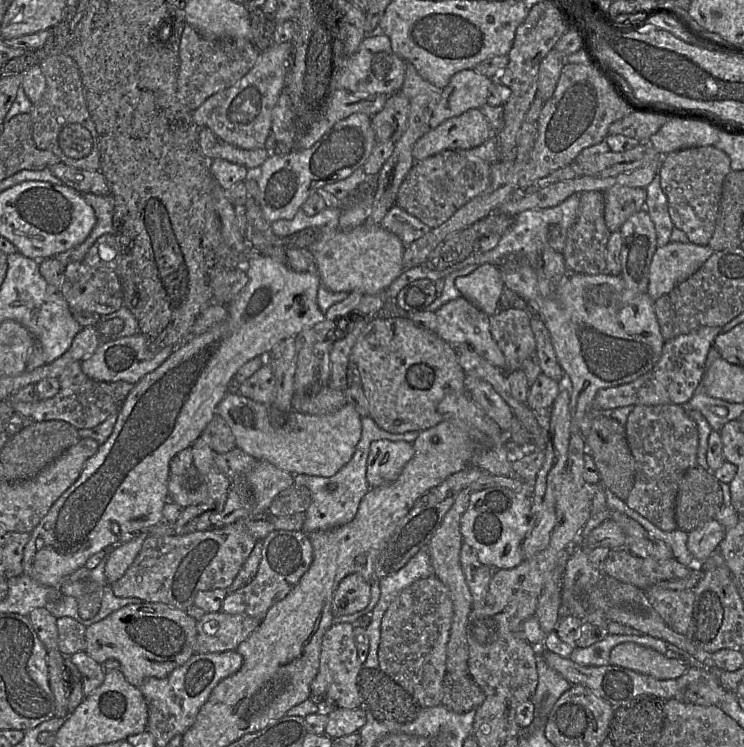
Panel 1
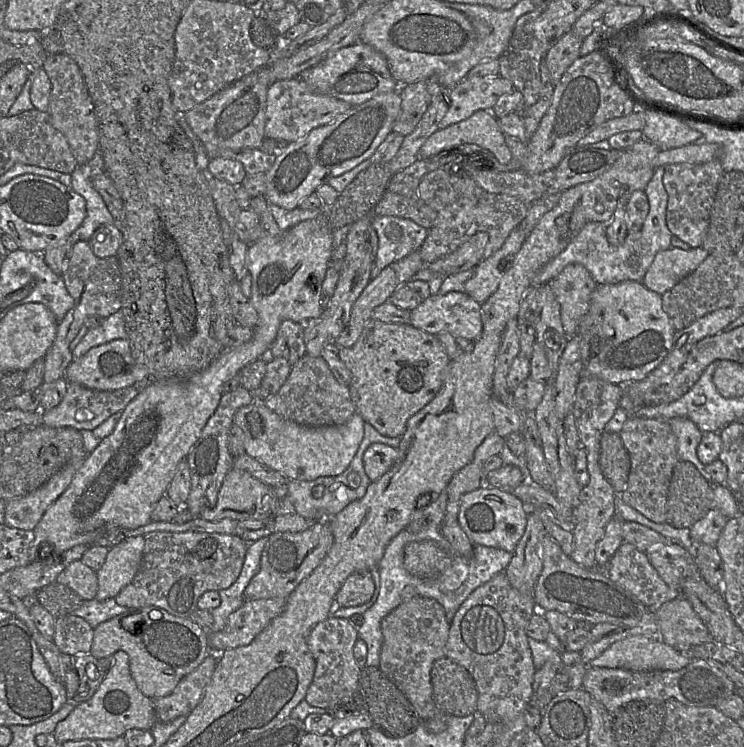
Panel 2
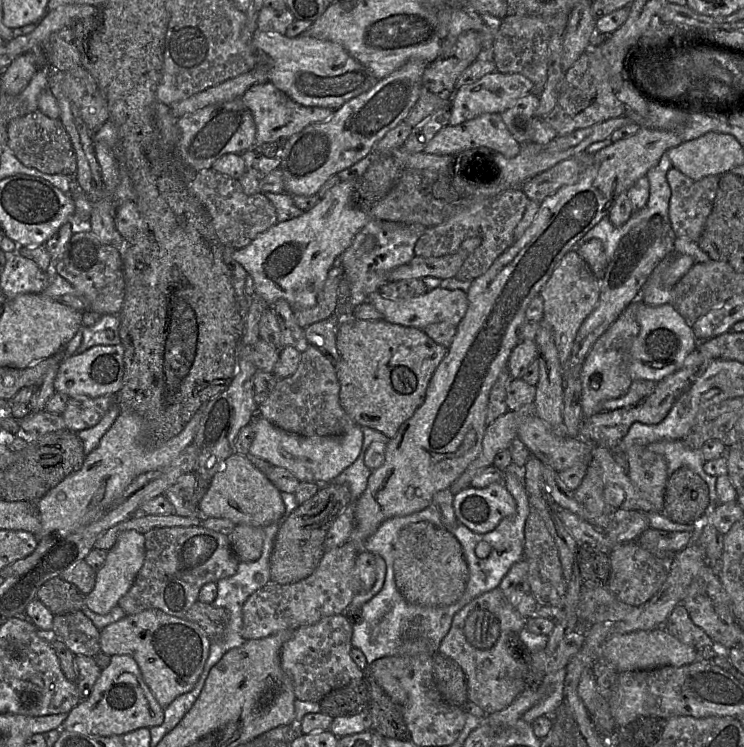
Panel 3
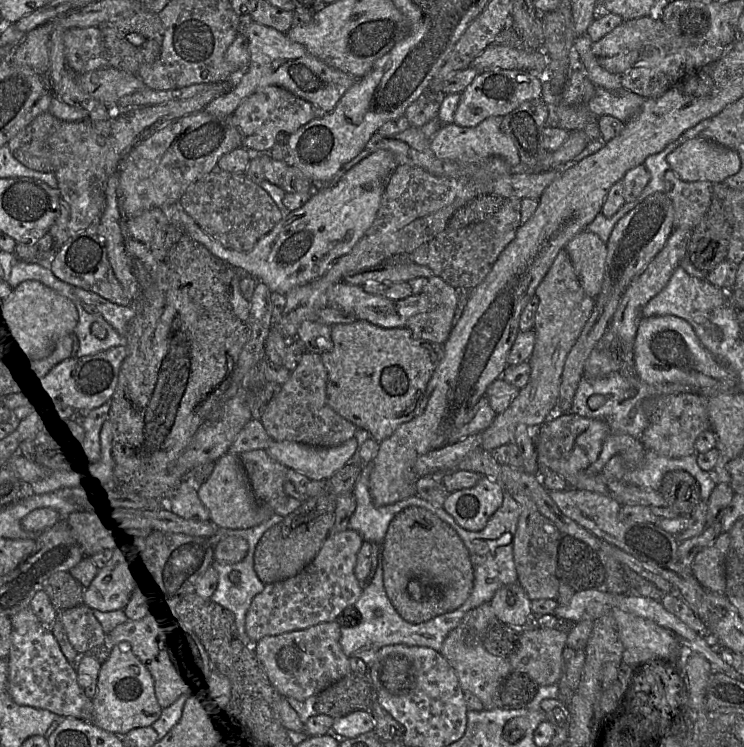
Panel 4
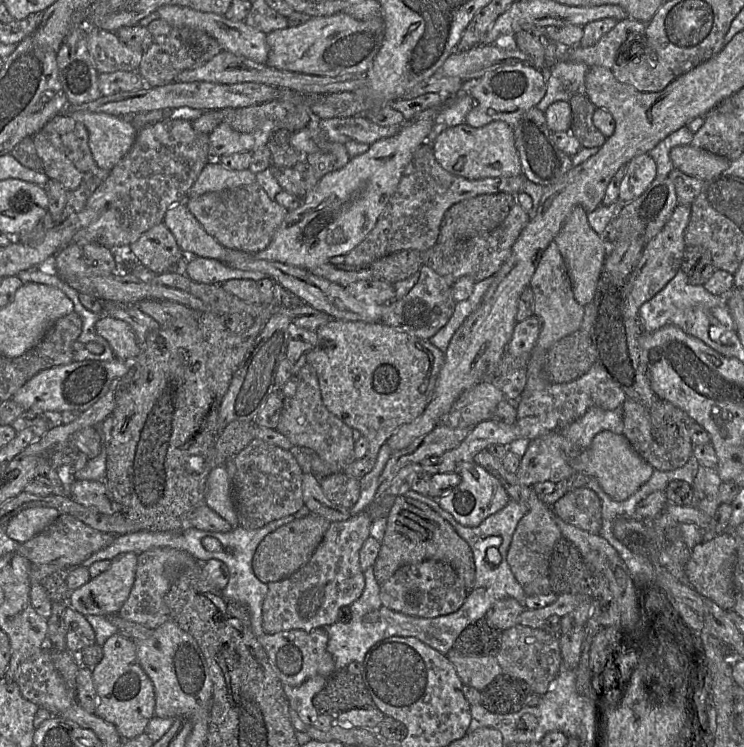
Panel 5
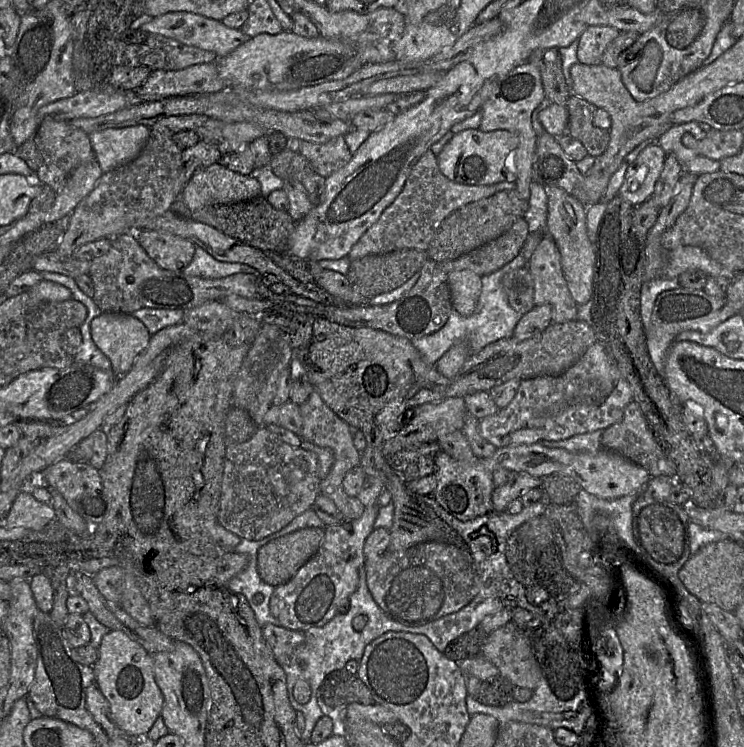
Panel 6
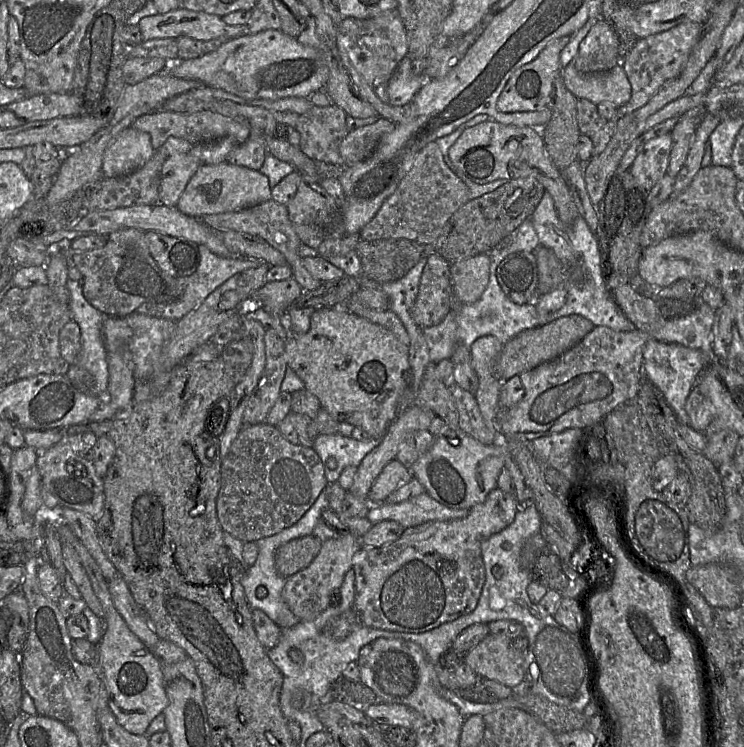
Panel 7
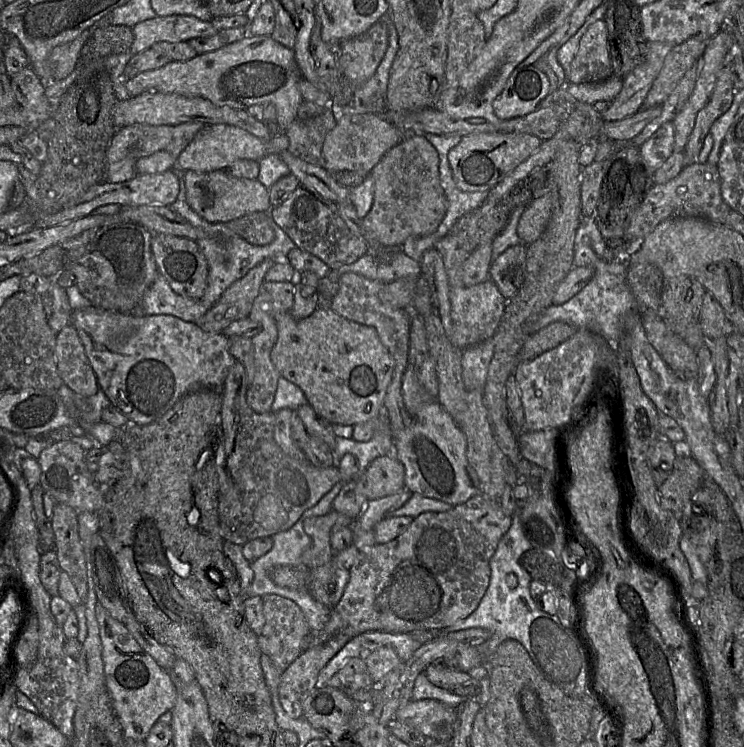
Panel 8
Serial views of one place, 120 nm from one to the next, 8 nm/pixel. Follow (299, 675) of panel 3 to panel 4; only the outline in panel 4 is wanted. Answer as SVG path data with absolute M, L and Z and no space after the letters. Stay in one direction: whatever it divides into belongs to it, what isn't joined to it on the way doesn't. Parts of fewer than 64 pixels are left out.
M324 622L307 629L266 636L254 644L254 651L270 682L285 698L300 701L318 695L325 688L352 672L349 658L342 650L342 625Z

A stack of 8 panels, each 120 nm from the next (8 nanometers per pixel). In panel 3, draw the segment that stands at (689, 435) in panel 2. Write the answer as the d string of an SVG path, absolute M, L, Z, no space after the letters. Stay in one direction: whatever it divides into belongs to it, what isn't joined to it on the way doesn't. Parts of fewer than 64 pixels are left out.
M682 439L662 440L647 445L649 451L662 455L667 462L668 476L680 467L688 467L697 473L707 484L711 507L717 501L716 478L703 470L704 459L700 450L689 448Z

